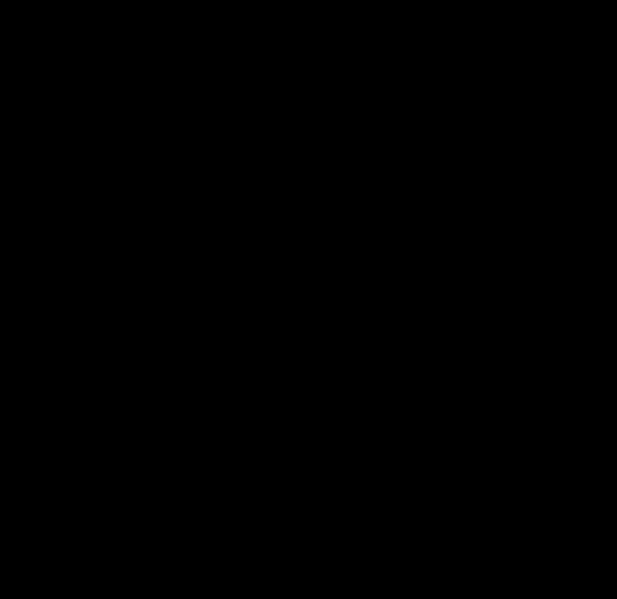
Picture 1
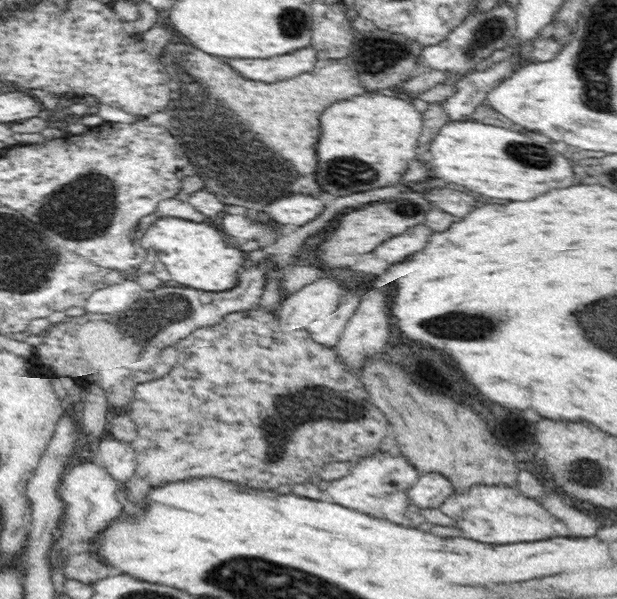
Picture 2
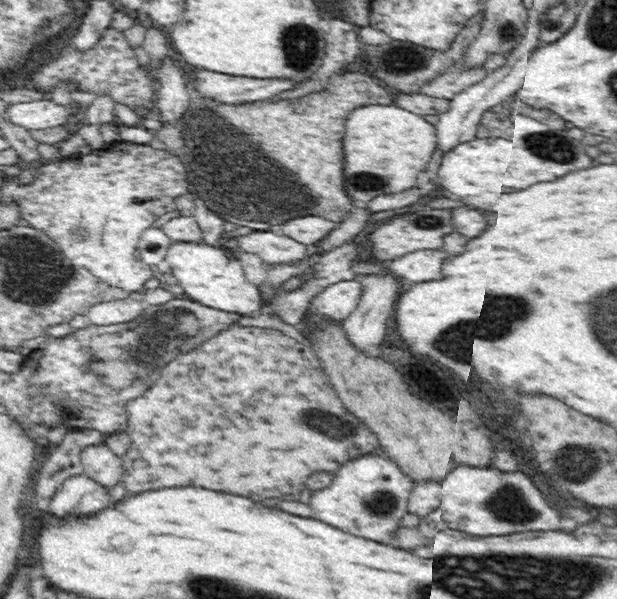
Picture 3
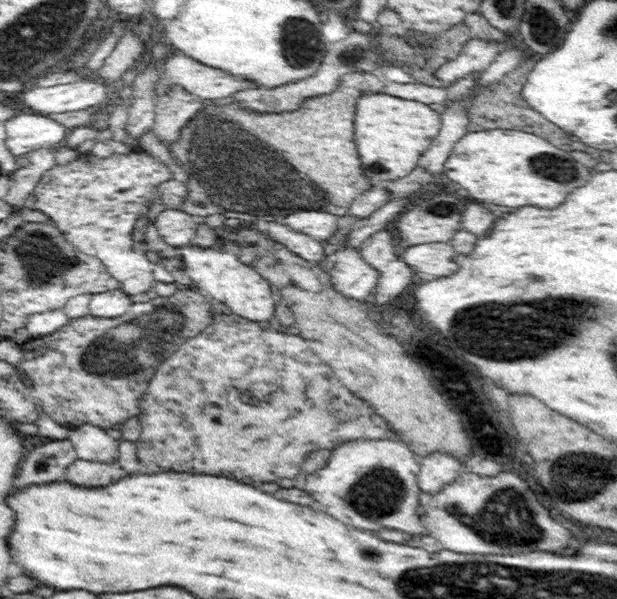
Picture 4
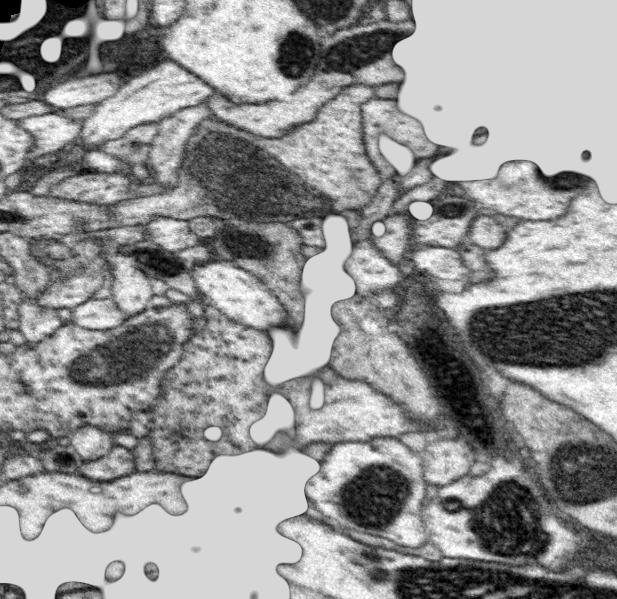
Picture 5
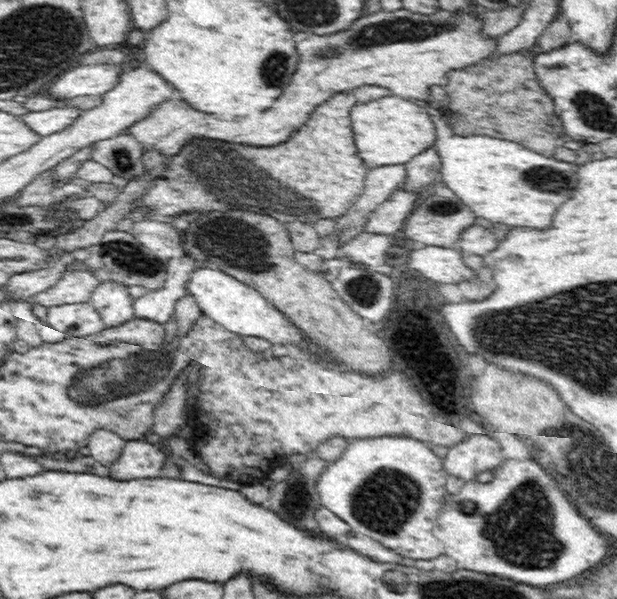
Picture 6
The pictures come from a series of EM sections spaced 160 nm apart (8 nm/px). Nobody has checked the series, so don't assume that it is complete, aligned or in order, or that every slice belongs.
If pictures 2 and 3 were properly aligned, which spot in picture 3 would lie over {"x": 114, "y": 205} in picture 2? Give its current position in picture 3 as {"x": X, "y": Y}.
{"x": 123, "y": 216}

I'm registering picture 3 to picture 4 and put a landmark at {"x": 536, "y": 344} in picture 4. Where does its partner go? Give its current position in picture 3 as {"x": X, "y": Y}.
{"x": 538, "y": 331}

